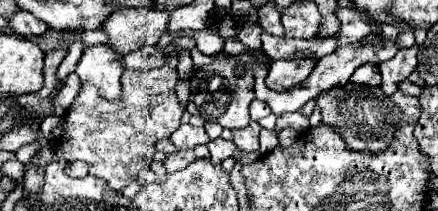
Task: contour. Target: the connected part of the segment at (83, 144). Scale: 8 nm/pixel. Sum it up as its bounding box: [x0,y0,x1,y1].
[58,65,184,191]

